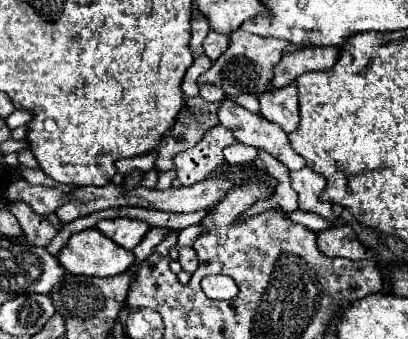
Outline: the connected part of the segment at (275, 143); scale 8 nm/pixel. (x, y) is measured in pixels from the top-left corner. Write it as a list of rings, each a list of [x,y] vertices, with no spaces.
[[[224,98],[218,108],[218,120],[234,132],[238,142],[274,154],[288,170],[294,172],[306,166],[306,160],[292,150],[288,136],[276,124],[248,112],[240,104]]]

